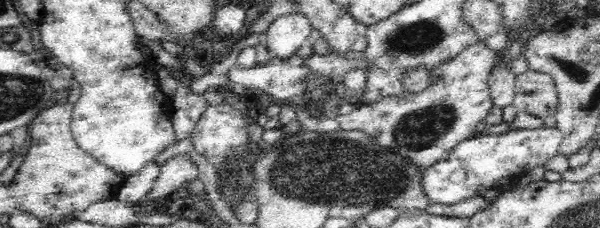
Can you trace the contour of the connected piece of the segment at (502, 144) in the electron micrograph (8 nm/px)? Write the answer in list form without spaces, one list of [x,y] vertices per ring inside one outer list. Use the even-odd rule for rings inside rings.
[[[545,124],[541,128],[534,129],[509,129],[509,131],[499,135],[476,134],[459,141],[451,150],[448,150],[433,166],[422,172],[420,178],[420,188],[423,189],[424,196],[430,204],[443,204],[443,206],[457,206],[465,200],[471,200],[475,196],[488,198],[495,192],[495,186],[503,178],[520,178],[529,170],[545,164],[552,156],[557,156],[559,141],[563,138],[563,133],[557,127],[549,127]]]

